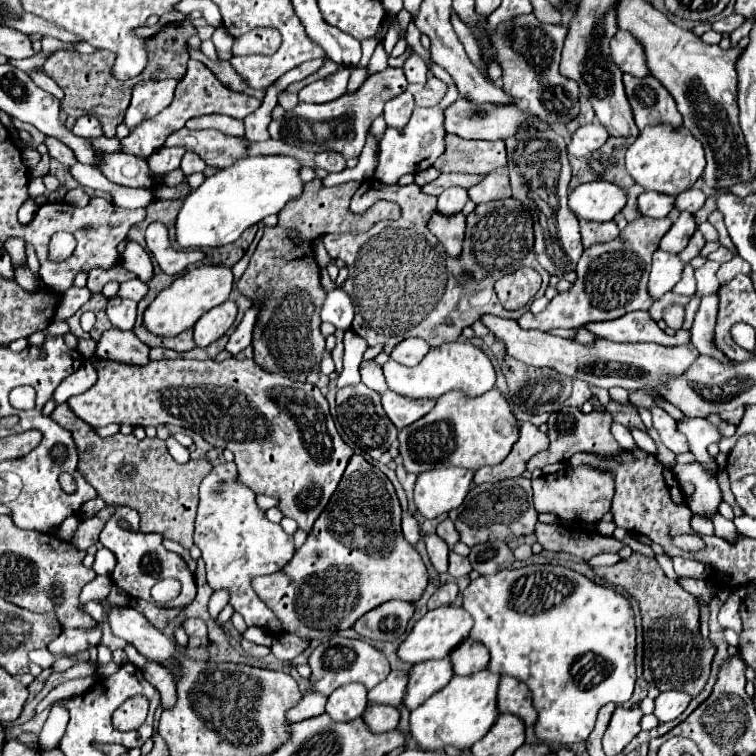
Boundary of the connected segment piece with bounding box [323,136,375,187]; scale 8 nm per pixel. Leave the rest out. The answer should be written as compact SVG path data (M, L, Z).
M367 136L367 144L359 156L359 164L353 168L353 170L343 170L343 172L337 172L337 174L327 174L323 178L323 184L330 187L333 184L341 184L341 182L347 182L347 180L357 180L357 182L363 182L367 178L371 178L375 172L375 144L373 144L373 138Z

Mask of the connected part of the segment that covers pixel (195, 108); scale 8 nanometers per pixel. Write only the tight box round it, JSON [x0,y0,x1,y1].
[121,60,261,160]

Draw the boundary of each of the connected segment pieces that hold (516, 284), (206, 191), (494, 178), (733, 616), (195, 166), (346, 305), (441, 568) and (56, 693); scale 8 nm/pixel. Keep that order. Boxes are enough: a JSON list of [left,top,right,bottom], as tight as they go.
[[495,266,541,310],[177,156,303,248],[469,172,511,204],[719,592,741,632],[180,152,207,176],[321,286,353,330],[425,534,449,574],[35,676,95,714]]

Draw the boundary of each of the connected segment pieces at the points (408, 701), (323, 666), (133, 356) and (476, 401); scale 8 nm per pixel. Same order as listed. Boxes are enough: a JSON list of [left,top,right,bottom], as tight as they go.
[[403,658,453,710],[307,636,391,696],[93,328,149,366],[397,388,519,474]]

